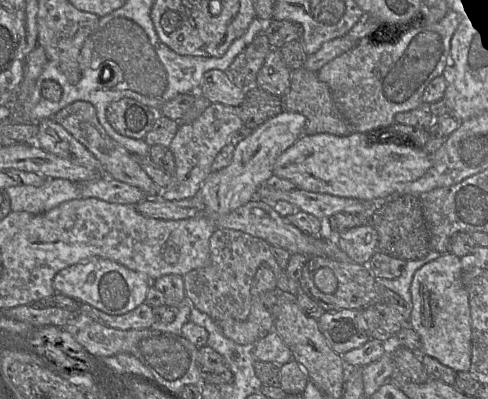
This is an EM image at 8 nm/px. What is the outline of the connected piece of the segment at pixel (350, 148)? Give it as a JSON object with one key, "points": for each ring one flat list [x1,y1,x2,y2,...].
{"points":[[352,132,347,136,336,136,328,133,320,133,314,135,302,134,301,137,293,145,291,145,278,157,273,168,273,174,280,178,290,180,297,186,297,189,309,192,326,193,339,197,356,198,364,201,371,201,378,198,384,198,389,195,395,194,398,191,398,189,400,189,403,185,419,179,432,166,432,155,428,155,424,151,424,149,399,145,397,143,392,142,391,139,392,138,390,139,382,138,379,133,362,133,362,132]]}

